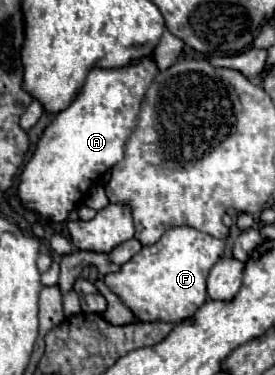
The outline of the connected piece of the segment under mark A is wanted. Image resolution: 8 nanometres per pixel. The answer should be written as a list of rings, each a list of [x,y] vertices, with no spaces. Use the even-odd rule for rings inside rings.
[[[153,57],[121,69],[93,69],[77,99],[43,131],[31,159],[19,177],[17,197],[23,207],[45,221],[63,223],[85,197],[91,183],[123,159],[125,141],[135,127],[141,99],[157,75]]]

